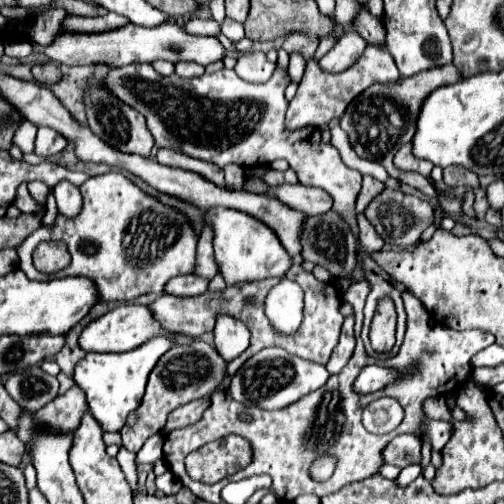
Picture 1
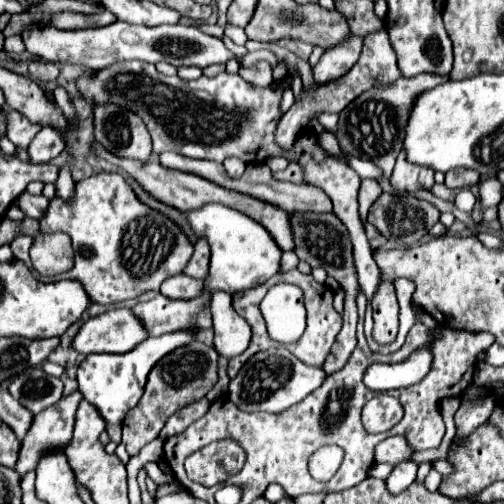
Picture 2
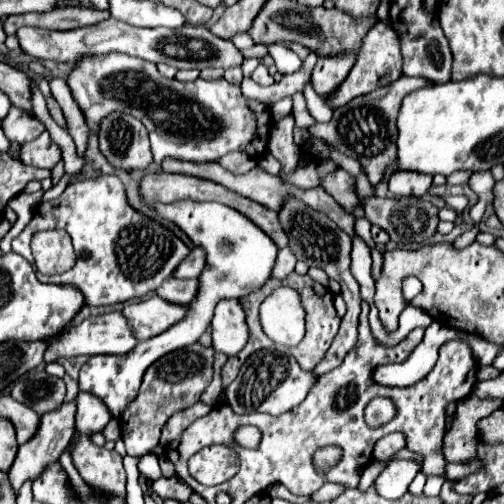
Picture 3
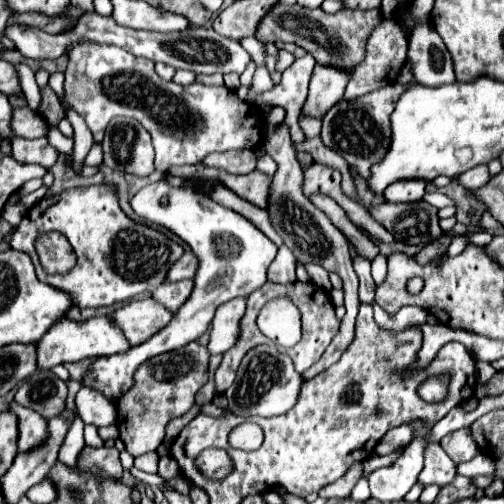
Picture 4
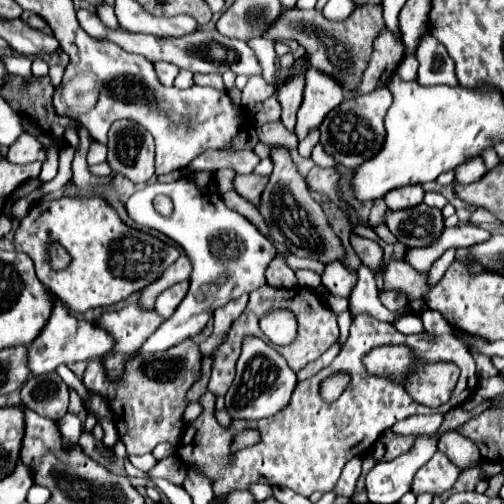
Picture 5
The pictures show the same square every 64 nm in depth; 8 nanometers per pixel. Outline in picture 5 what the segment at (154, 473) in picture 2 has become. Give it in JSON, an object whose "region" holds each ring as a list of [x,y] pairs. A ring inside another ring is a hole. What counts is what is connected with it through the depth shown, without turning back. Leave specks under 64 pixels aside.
{"region":[[[144,454],[144,456],[132,456],[130,462],[140,468],[140,470],[150,470],[152,466],[156,466],[156,458],[152,454]]]}

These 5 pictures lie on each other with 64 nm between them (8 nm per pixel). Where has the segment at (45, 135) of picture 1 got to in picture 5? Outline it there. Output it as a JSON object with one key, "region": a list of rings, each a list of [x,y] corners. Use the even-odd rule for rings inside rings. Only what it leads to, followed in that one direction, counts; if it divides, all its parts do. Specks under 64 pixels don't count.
{"region":[[[24,134],[16,140],[16,144],[10,146],[6,158],[12,160],[14,164],[30,164],[30,162],[36,162],[36,160],[44,162],[46,160],[46,148],[34,136]]]}

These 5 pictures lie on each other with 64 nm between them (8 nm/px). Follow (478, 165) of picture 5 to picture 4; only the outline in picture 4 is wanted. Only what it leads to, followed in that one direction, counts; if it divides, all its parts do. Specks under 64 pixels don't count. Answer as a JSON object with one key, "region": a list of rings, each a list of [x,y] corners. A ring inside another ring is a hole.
{"region":[[[476,166],[476,168],[470,168],[470,170],[466,170],[464,174],[460,174],[458,182],[460,182],[464,188],[468,188],[468,190],[478,190],[478,188],[482,188],[482,184],[486,184],[490,178],[492,178],[492,176],[490,176],[490,172],[488,172],[486,166]]]}

